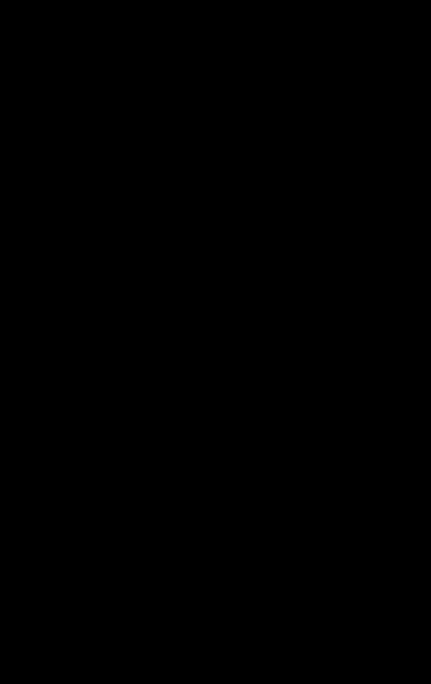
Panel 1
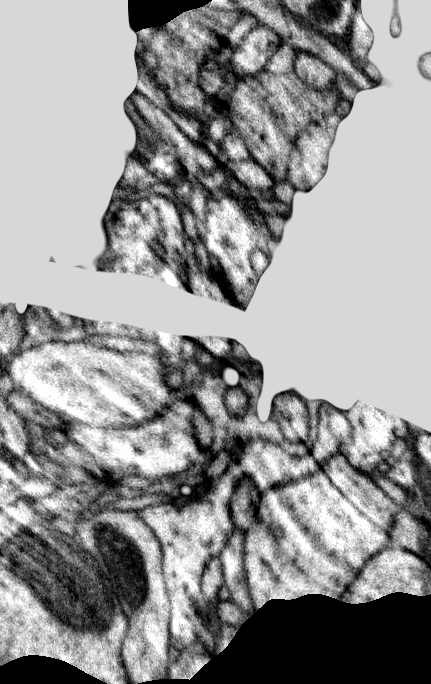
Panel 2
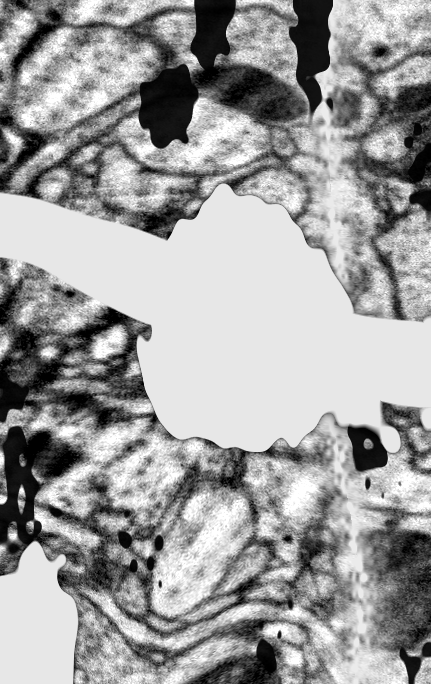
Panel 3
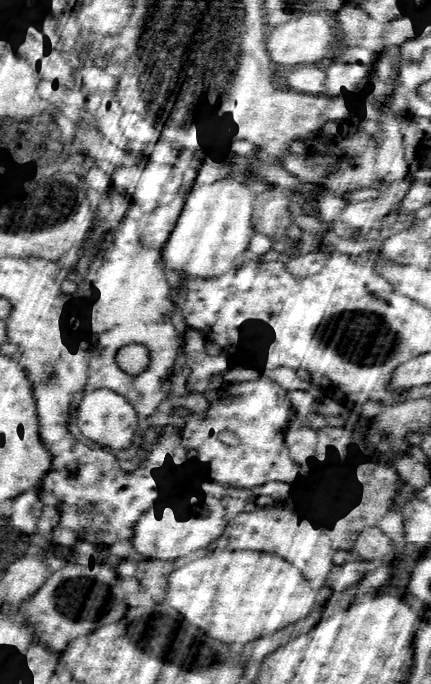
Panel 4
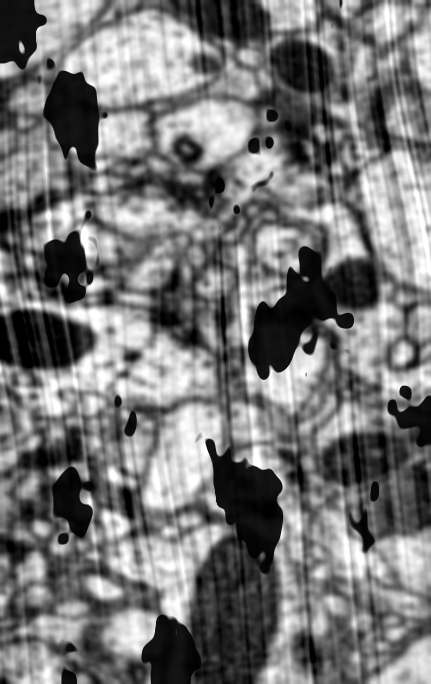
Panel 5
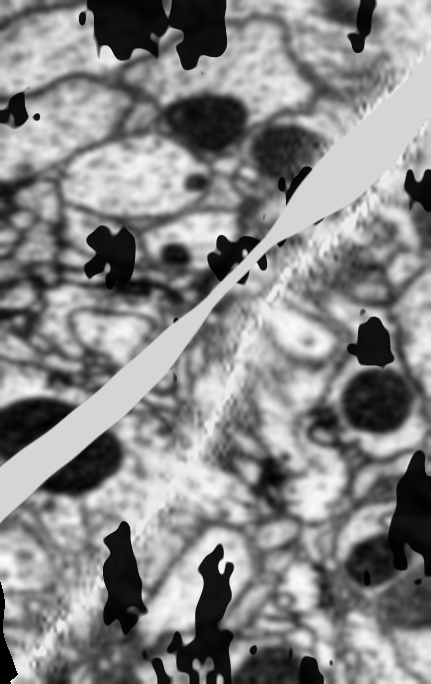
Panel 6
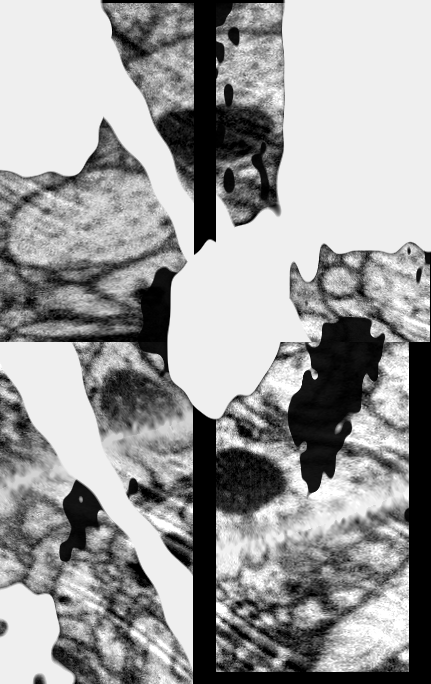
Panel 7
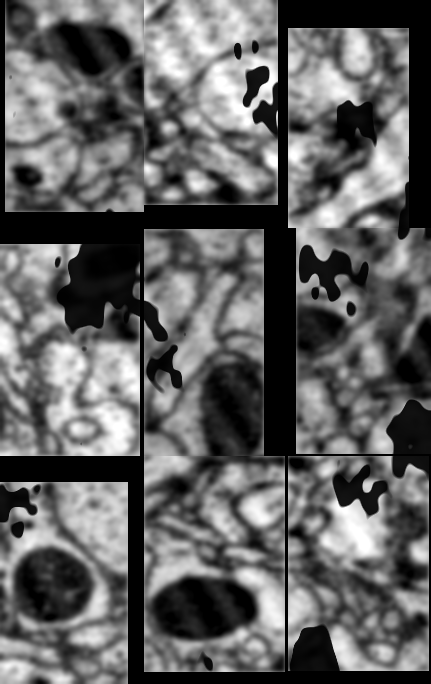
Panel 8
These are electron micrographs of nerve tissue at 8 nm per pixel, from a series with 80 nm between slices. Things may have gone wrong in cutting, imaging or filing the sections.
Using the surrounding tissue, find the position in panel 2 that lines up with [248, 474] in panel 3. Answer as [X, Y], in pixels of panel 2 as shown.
[165, 408]

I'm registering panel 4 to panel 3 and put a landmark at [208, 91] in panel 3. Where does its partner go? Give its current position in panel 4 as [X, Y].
[225, 642]

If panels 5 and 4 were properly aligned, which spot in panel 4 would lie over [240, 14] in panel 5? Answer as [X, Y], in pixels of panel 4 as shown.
[146, 639]

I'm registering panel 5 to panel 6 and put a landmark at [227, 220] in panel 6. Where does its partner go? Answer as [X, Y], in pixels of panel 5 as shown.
[235, 111]

